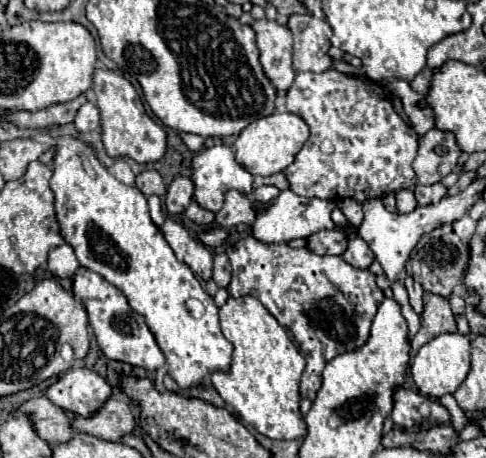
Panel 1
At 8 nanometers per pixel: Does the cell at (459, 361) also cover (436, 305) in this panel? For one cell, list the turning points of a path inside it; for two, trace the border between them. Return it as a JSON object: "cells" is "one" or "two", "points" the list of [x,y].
{"cells":"two","points":[[411,356],[414,356],[421,346],[430,342],[439,334],[457,331]]}

